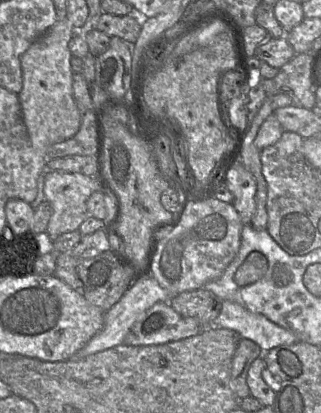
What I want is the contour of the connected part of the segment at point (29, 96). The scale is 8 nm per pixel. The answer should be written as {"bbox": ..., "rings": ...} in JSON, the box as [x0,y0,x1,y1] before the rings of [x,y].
{"bbox":[18,19,81,157],"rings":[[[68,19],[58,20],[20,56],[23,87],[18,97],[22,117],[33,147],[45,157],[50,146],[72,138],[81,126],[73,97],[72,54],[68,47],[74,35],[75,29]]]}

